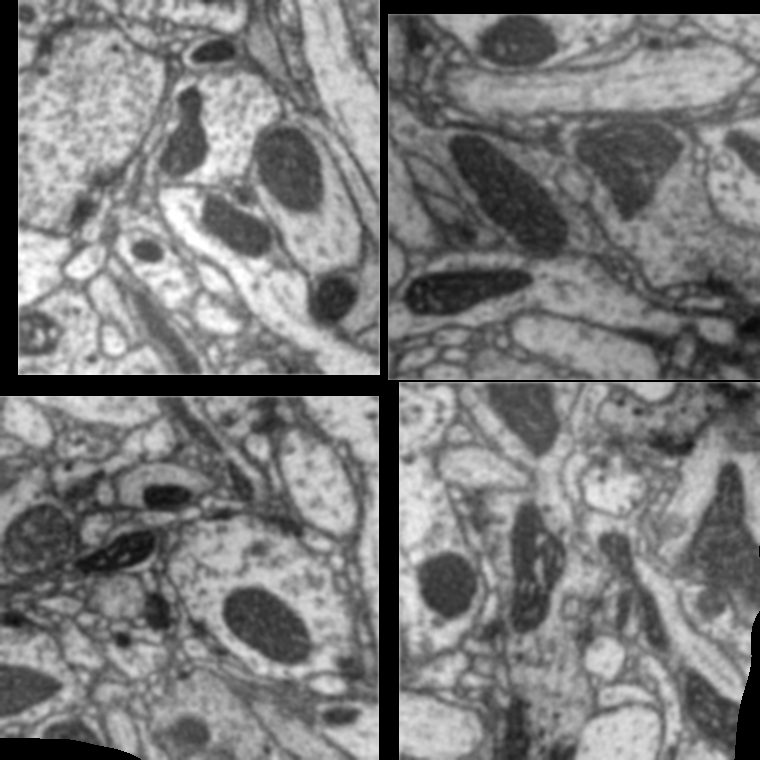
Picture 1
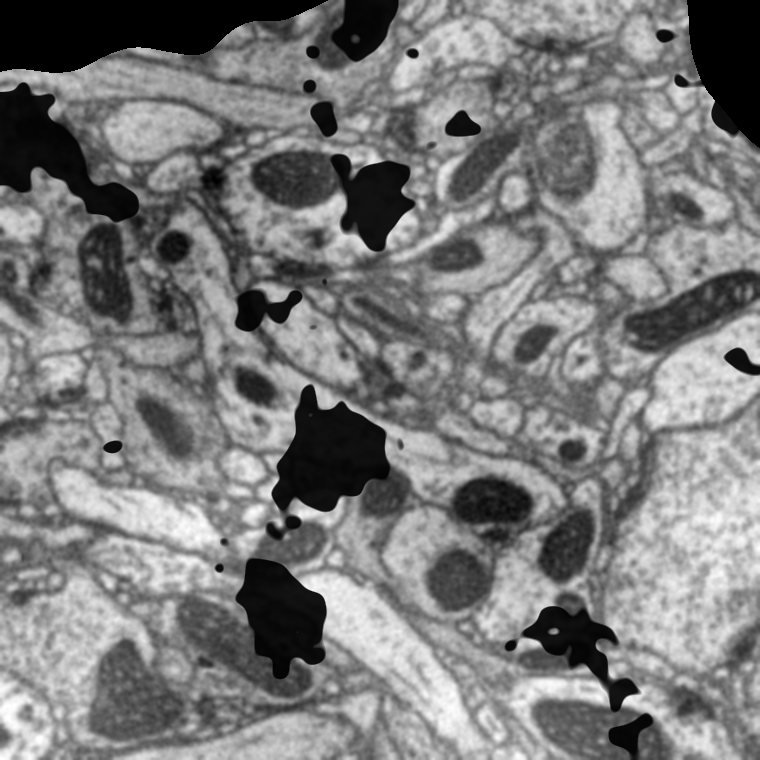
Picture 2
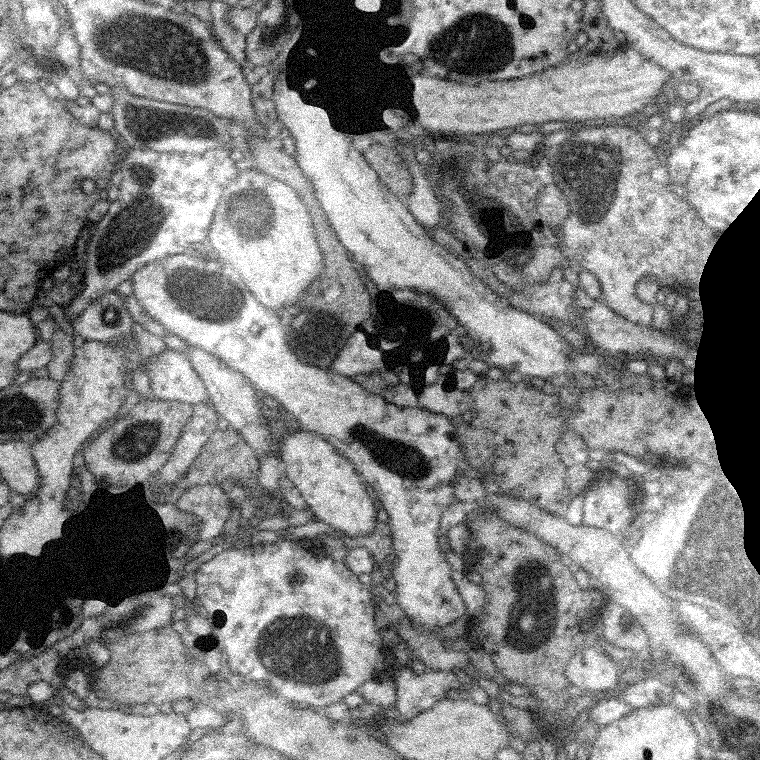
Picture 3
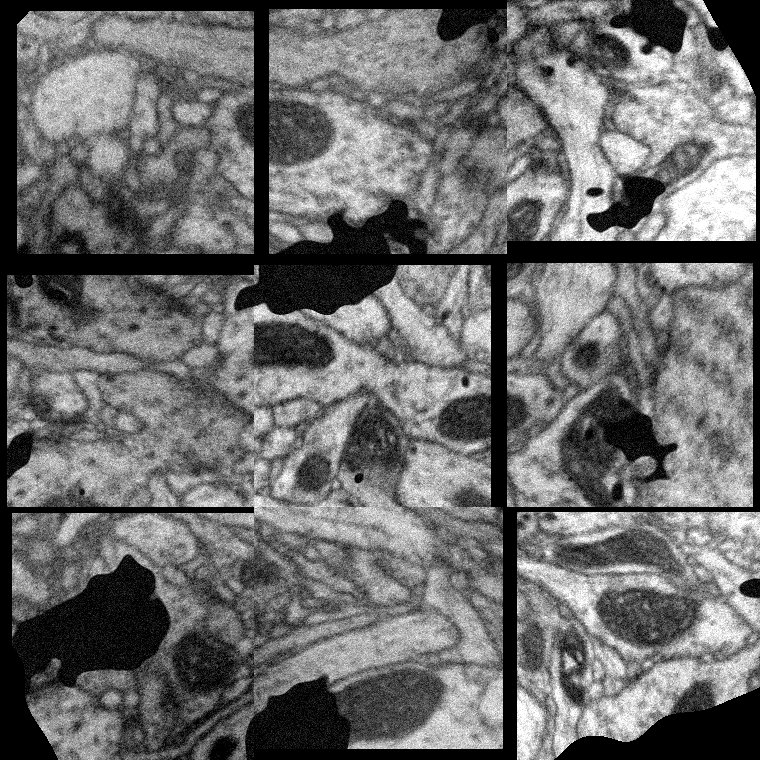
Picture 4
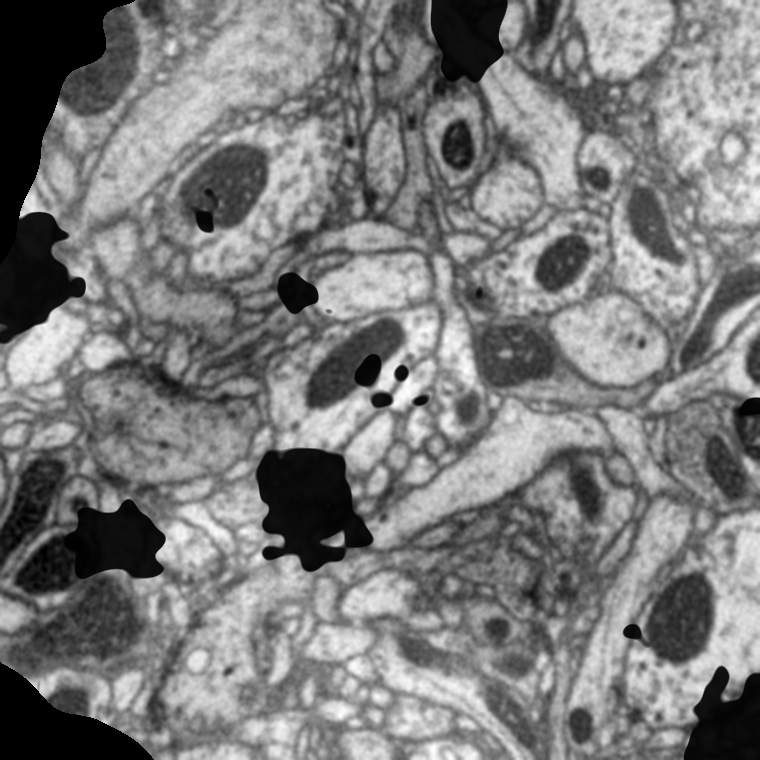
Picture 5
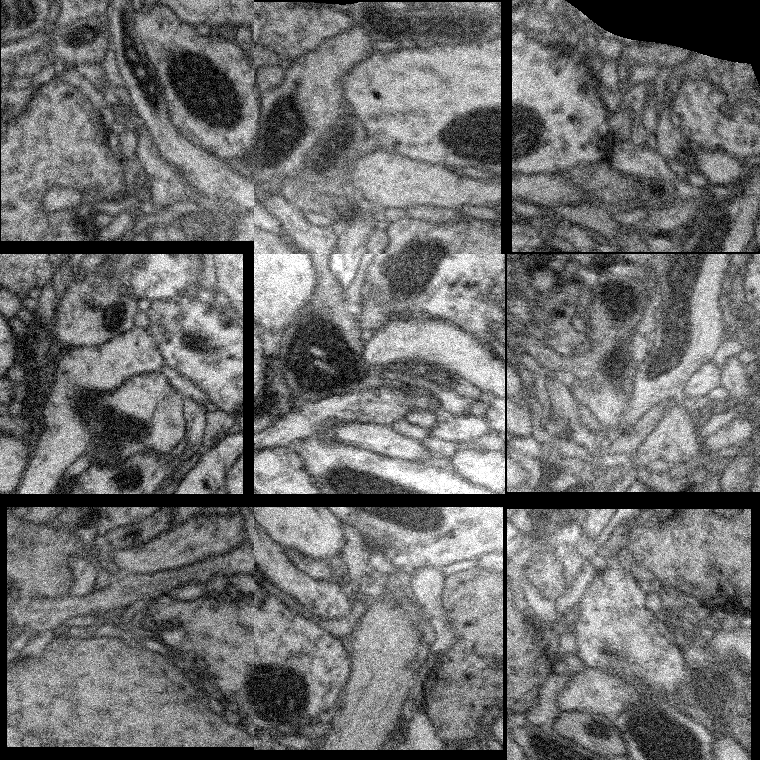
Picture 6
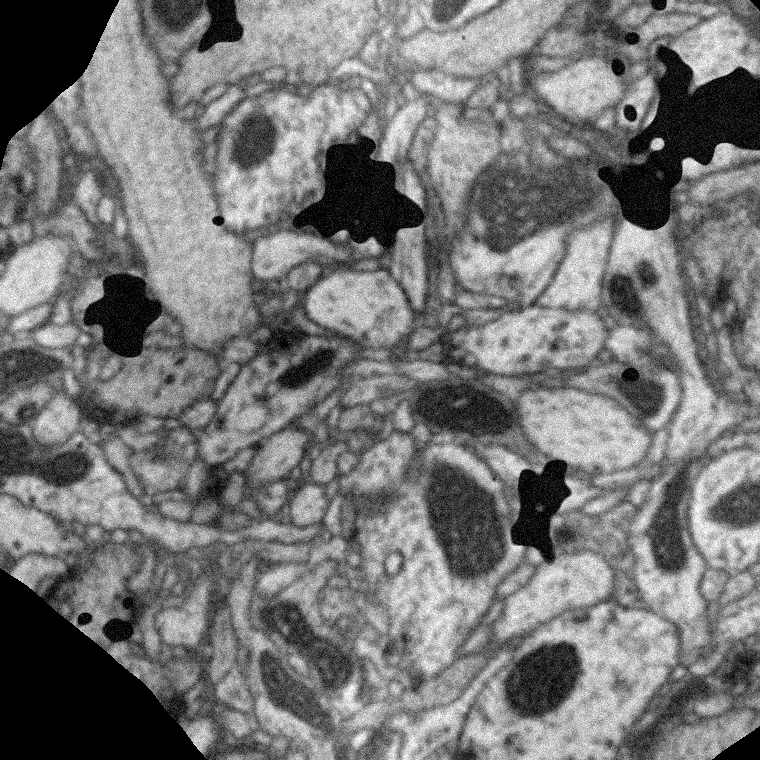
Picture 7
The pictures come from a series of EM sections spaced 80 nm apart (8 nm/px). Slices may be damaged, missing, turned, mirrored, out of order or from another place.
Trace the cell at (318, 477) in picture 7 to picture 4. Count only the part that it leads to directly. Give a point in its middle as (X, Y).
(277, 443)

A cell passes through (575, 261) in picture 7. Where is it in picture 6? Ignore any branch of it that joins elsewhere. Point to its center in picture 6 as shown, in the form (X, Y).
(67, 438)

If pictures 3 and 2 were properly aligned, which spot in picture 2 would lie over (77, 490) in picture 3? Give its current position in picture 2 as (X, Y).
(580, 277)

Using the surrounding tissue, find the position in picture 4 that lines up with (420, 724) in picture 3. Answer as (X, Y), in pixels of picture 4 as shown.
(131, 90)

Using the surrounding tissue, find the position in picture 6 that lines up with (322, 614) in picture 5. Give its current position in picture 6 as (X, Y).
(644, 439)

